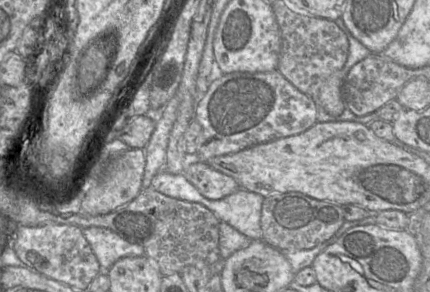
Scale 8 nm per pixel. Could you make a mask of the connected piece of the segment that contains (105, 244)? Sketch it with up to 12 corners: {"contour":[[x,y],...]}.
{"contour":[[102,227],[82,229],[102,272],[123,257],[145,255]]}

